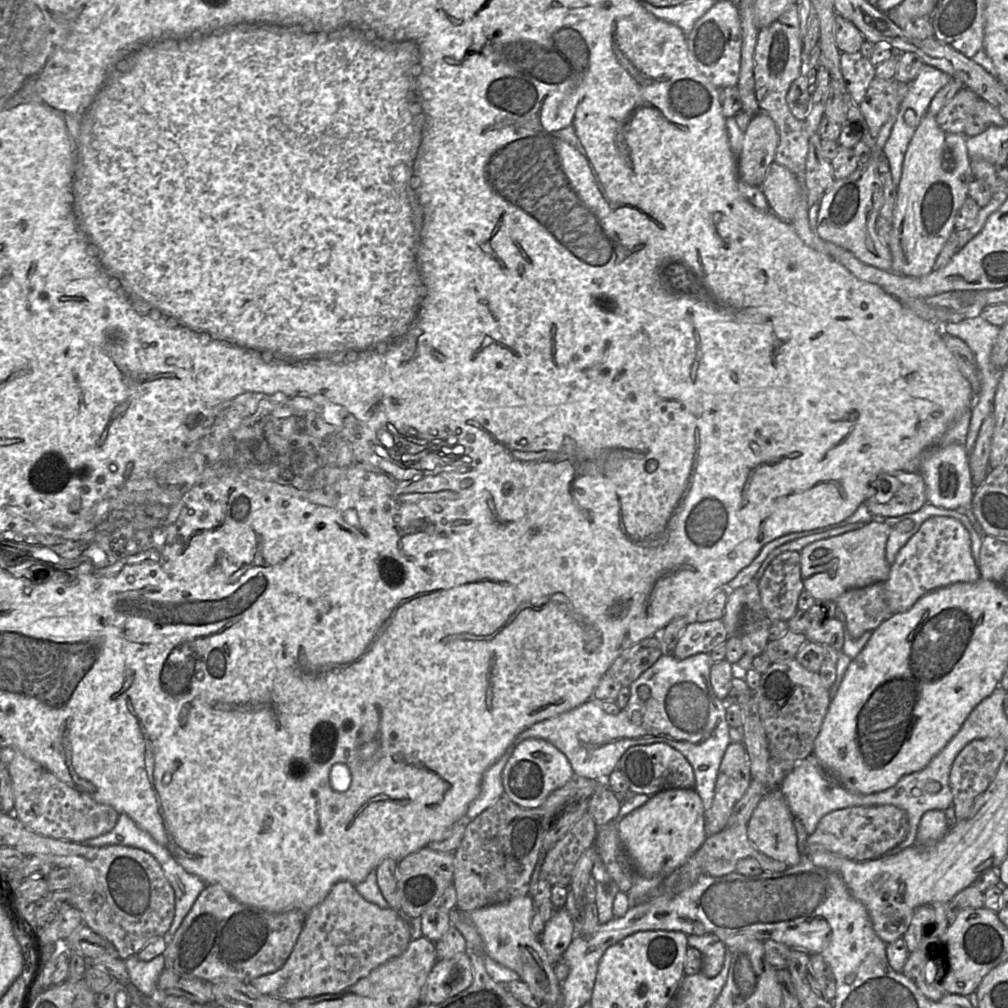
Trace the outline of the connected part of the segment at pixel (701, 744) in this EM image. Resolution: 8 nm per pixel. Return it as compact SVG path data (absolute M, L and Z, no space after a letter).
M698 653L683 660L664 654L629 685L628 704L618 714L604 712L598 700L589 699L570 711L532 725L520 733L512 745L517 746L528 738L544 739L568 758L575 775L605 781L630 747L667 743L691 764L695 790L708 811L721 761L731 743L726 702L717 698L711 684L713 664L709 653Z

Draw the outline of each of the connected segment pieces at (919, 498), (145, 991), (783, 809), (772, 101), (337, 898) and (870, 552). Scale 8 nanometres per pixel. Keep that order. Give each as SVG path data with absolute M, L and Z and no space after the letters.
M918 472L882 473L872 482L870 496L864 503L874 517L895 517L916 512L927 503L924 479Z
M137 954L125 961L131 983L145 996L158 996L158 981L165 969L164 955L157 956L150 961L143 961Z
M778 787L767 792L759 802L747 825L747 835L753 845L766 856L795 866L802 860L798 847L794 816Z
M797 3L789 5L770 26L760 29L754 49L754 82L760 111L774 121L779 134L774 162L785 166L797 177L803 178L809 149L809 138L804 121L796 119L787 104L787 93L794 80L804 72L803 38Z
M339 881L308 911L303 929L285 964L249 984L262 994L287 1001L337 994L378 966L401 955L412 938L413 927L400 912L367 901L352 883Z
M873 520L862 528L809 543L801 551L801 578L804 589L815 600L835 601L847 590L884 582L891 566L885 554L889 531L890 528L884 522Z

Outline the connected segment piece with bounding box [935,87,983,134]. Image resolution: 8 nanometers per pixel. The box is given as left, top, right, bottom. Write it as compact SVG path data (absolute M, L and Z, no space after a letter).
M967 87L960 89L954 97L938 112L935 119L939 127L948 133L964 134L968 119L976 116L980 98Z

